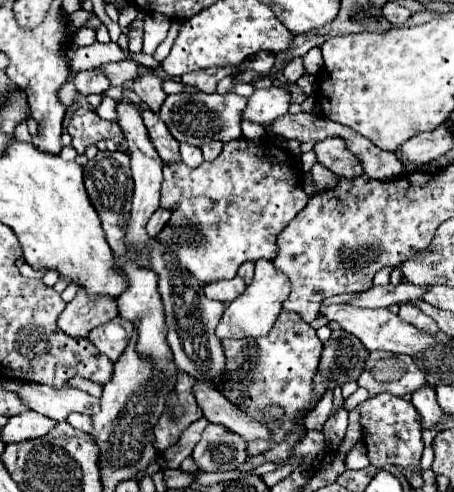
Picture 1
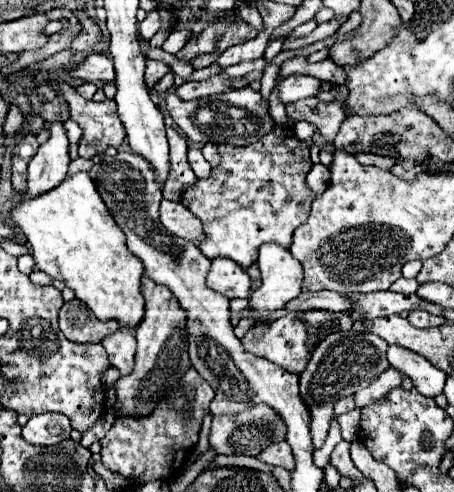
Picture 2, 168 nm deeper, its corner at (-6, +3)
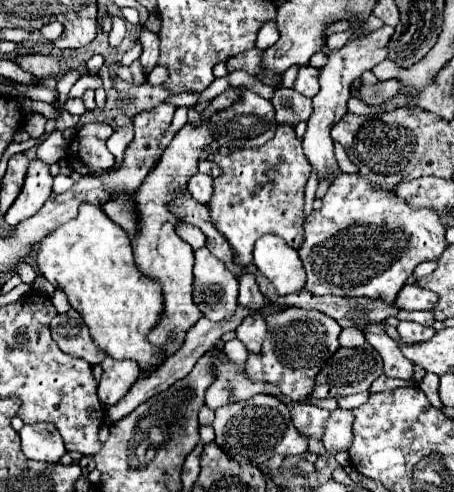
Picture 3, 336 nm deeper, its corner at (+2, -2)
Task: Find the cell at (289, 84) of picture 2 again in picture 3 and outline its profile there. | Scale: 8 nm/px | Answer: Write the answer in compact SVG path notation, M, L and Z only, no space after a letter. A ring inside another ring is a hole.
M310 65L300 67L298 77L296 77L292 89L298 91L298 93L302 93L304 97L314 97L318 93L318 89L320 89L318 87L318 73L320 71L316 67L310 67Z

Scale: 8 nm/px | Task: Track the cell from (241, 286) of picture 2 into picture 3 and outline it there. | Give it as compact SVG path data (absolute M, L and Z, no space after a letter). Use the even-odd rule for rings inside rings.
M206 247L194 251L194 301L204 317L222 321L238 307L238 279Z

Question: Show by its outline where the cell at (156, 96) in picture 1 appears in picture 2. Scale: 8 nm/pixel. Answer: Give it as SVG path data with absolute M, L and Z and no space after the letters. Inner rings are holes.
M148 60L146 62L146 84L148 88L152 88L164 74L170 72L170 66L162 60Z

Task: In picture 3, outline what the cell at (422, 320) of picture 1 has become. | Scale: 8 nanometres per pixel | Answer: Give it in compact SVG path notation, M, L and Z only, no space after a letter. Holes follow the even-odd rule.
M400 321L398 325L398 333L406 343L420 343L420 341L428 341L436 331L432 327L424 327L424 325L416 325L412 321Z

